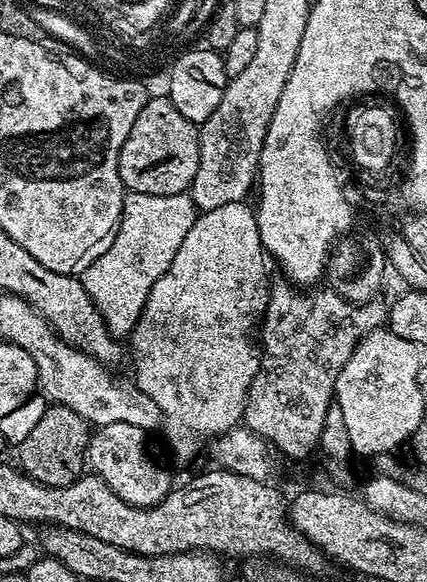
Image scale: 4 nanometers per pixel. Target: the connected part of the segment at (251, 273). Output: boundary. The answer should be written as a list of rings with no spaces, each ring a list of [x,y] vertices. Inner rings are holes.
[[[248,202],[227,204],[210,211],[202,211],[191,225],[191,229],[187,229],[187,237],[183,237],[183,245],[179,245],[179,253],[175,253],[175,261],[171,261],[167,273],[163,273],[163,277],[159,277],[159,281],[155,281],[155,285],[151,287],[151,293],[143,305],[143,313],[139,317],[137,324],[133,326],[131,336],[131,342],[133,342],[133,363],[137,366],[135,385],[143,393],[147,393],[147,397],[151,397],[151,401],[155,401],[155,405],[159,405],[165,439],[169,442],[169,447],[173,450],[174,457],[181,463],[191,462],[200,451],[202,454],[206,450],[207,444],[210,441],[216,439],[218,435],[227,433],[232,427],[238,426],[245,418],[247,393],[251,389],[251,385],[261,368],[259,328],[263,323],[265,310],[269,304],[271,278],[269,279],[268,266],[270,267],[270,264],[267,262],[267,252],[261,244],[261,238],[259,237],[257,217],[254,208]]]

